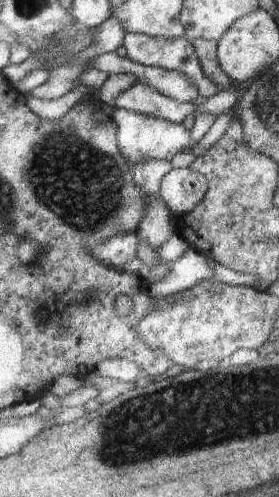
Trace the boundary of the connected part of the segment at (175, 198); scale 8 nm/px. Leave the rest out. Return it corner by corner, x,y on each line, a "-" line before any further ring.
190,167
172,169
161,182
161,197
172,215
192,212
208,194
208,178

